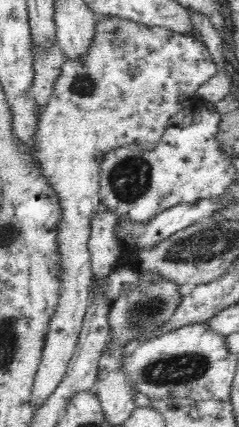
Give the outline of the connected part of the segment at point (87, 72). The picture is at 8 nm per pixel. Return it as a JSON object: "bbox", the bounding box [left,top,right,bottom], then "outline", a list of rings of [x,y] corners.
{"bbox":[31,16,221,410],"outline":[[[99,16],[97,17],[97,22],[94,28],[94,37],[92,38],[92,43],[89,45],[89,50],[85,53],[85,56],[78,60],[66,60],[61,67],[61,73],[54,85],[54,91],[48,105],[44,107],[44,111],[40,114],[40,119],[36,130],[36,139],[34,139],[33,157],[37,159],[37,163],[41,167],[41,172],[47,177],[48,184],[56,190],[58,194],[58,200],[60,200],[60,206],[62,206],[62,219],[58,223],[58,252],[60,252],[60,264],[62,264],[62,271],[60,271],[60,282],[62,282],[62,293],[60,293],[60,301],[56,305],[56,311],[52,315],[52,319],[49,325],[49,333],[47,334],[47,339],[45,340],[45,347],[43,348],[43,355],[41,358],[41,363],[39,364],[38,372],[35,376],[35,381],[32,387],[31,394],[31,405],[35,410],[40,409],[46,399],[57,388],[57,385],[66,377],[66,371],[68,371],[68,363],[70,359],[74,356],[80,333],[83,329],[83,321],[85,318],[85,313],[87,312],[87,307],[89,306],[89,291],[91,283],[95,281],[95,277],[92,273],[91,255],[88,249],[88,240],[91,234],[91,221],[101,205],[100,201],[100,163],[104,161],[104,155],[114,151],[118,148],[140,148],[140,149],[154,149],[157,144],[160,143],[162,137],[164,136],[164,131],[170,127],[170,119],[176,115],[179,111],[186,108],[189,102],[195,97],[194,92],[202,83],[206,83],[210,77],[214,77],[217,71],[221,68],[218,67],[217,63],[212,59],[210,52],[207,47],[203,44],[200,39],[190,37],[189,35],[184,35],[183,33],[178,33],[177,31],[172,31],[166,27],[159,26],[146,26],[136,23],[132,20],[122,18],[120,16]]]}

